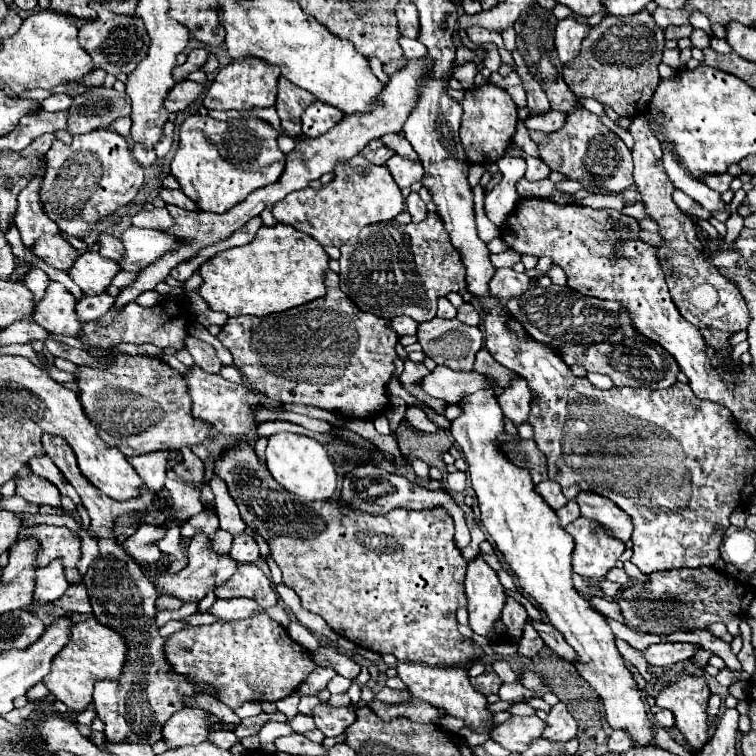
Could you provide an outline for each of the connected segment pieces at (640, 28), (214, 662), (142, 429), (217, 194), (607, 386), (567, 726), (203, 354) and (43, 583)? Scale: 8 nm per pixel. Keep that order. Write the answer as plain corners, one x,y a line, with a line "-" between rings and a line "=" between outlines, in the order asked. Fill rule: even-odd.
641,10
629,16
605,16
597,26
591,26
577,60
563,66
563,78
571,92
579,98
593,98
605,108
615,110
619,116
637,118
649,112
649,102
661,82
657,66
661,64
661,52
665,48
665,30
653,22
649,10
=
263,612
235,622
185,626
165,642
165,658
187,682
199,690
213,690
233,710
245,700
287,698
317,668
309,650
293,642
287,630
=
117,354
115,364
107,370
79,366
77,386
81,388
85,414
93,420
101,438
109,446
119,448
125,456
149,454
155,450
181,450
183,446
193,448
213,430
213,424
189,414
192,402
187,385
177,370
159,358
=
191,114
183,120
179,130
179,148
171,160
171,174
181,184
181,190
207,212
227,212
235,204
243,202
253,190
263,188
279,180
285,168
285,154
277,146
277,132
259,118
235,118
235,120
213,120
209,116
=
589,372
589,374
587,374
587,380
589,380
591,384
595,384
597,388
601,388
601,390
611,390
611,388
613,388
611,378
605,376
605,374
593,374
593,372
=
557,702
547,718
547,728
545,728
545,738
549,740
571,740
577,734
577,722
569,714
567,706
563,702
=
191,336
191,340
185,340
185,342
187,342
185,348
189,350
189,354
193,356
197,366
201,366
205,372
215,372
215,374
221,370
221,362
219,362
219,358
215,354
215,348
211,344
201,342
193,336
=
53,560
51,564
37,570
37,588
33,594
35,602
39,604
53,602
59,596
63,596
65,590
67,590
67,578
61,560

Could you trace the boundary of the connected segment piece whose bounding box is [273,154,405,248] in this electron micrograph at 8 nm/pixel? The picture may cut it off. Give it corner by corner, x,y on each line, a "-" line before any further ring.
357,154
349,162
337,164
335,178
321,190
303,188
285,196
281,202
275,204
273,216
277,222
289,224
313,236
325,248
341,248
349,238
357,236
363,226
391,220
403,210
405,198
401,196
401,190
393,182
389,170
385,166
375,166

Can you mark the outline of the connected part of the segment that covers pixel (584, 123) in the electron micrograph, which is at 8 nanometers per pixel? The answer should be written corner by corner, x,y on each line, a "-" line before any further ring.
583,108
577,112
571,112
569,120
565,122
565,128
549,136
551,136
551,142
539,144
539,152
541,152
541,160
551,170
569,176
571,180
583,182
585,190
591,190
591,192
617,194
633,186
631,152
625,146
625,142
599,120
597,114
591,114
589,110
583,110

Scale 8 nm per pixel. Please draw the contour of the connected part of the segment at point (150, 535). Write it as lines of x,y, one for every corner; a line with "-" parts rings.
139,524
133,536
129,536
121,548
127,556
131,556
137,564
155,564
161,558
161,550
157,548
157,542
165,536
169,528
153,526
153,524

